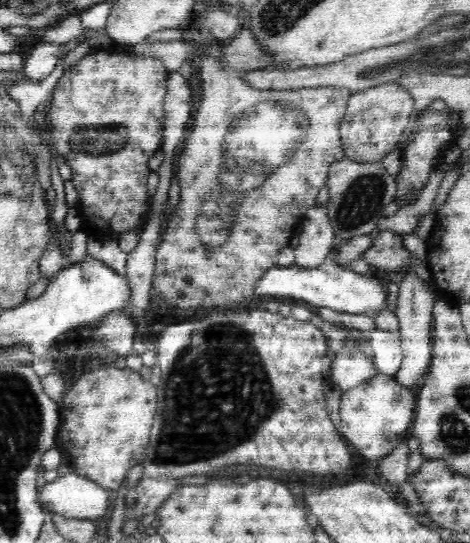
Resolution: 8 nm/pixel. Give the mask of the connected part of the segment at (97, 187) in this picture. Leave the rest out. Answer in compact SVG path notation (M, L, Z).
M110 44L107 47L101 47L93 50L84 56L74 66L68 67L53 90L50 100L50 110L46 115L48 124L47 137L53 151L62 155L68 166L71 168L71 181L78 191L79 205L76 208L80 217L80 228L89 238L119 238L124 232L139 230L141 233L145 227L148 218L148 175L151 173L146 164L150 158L161 150L164 134L164 109L162 104L166 96L166 82L169 78L169 70L164 66L164 61L156 57L140 57L130 53L130 51L121 50L120 44Z

